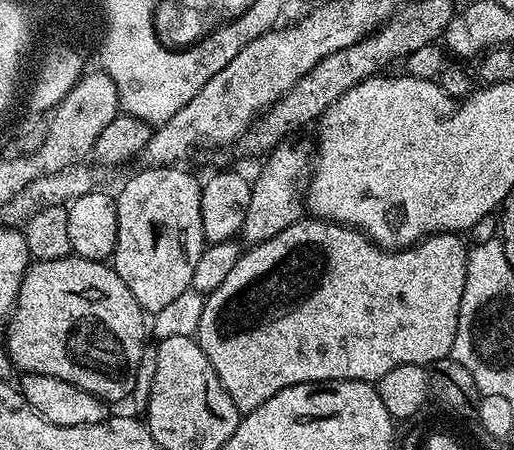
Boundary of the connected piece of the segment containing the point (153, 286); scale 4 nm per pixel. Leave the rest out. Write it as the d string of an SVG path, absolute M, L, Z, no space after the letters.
M150 165L149 170L133 174L125 182L121 191L116 191L117 199L117 243L113 249L111 265L117 274L131 288L131 296L141 309L150 315L157 315L167 304L193 285L193 269L199 264L199 256L207 245L203 236L202 220L199 216L199 196L201 182L193 174L181 170L180 165Z

